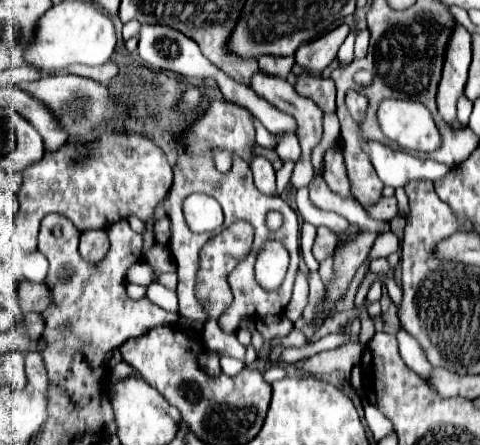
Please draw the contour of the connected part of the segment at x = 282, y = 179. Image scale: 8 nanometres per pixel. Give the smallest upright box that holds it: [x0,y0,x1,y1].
[277,161,293,193]

